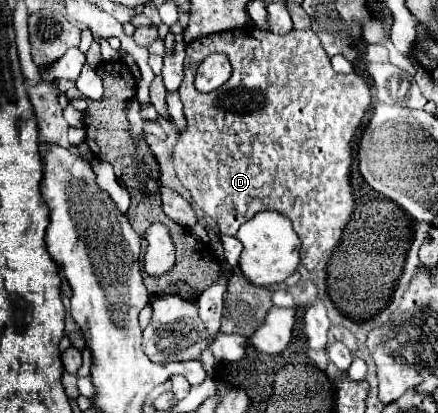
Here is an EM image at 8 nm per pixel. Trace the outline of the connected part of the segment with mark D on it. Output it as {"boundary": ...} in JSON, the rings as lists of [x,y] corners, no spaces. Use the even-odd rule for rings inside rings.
{"boundary":[[[246,26],[216,32],[186,44],[180,100],[188,128],[180,132],[174,146],[174,168],[182,186],[190,190],[196,206],[218,224],[220,234],[228,236],[236,236],[238,228],[262,210],[276,210],[288,216],[294,224],[294,232],[302,240],[302,264],[312,270],[338,246],[354,212],[356,194],[350,184],[350,142],[370,108],[368,82],[356,72],[336,74],[330,66],[330,56],[322,50],[318,36],[310,28],[292,28],[288,34],[278,36]],[[214,52],[228,56],[232,76],[214,92],[202,94],[194,88],[196,70],[204,56]]]}

